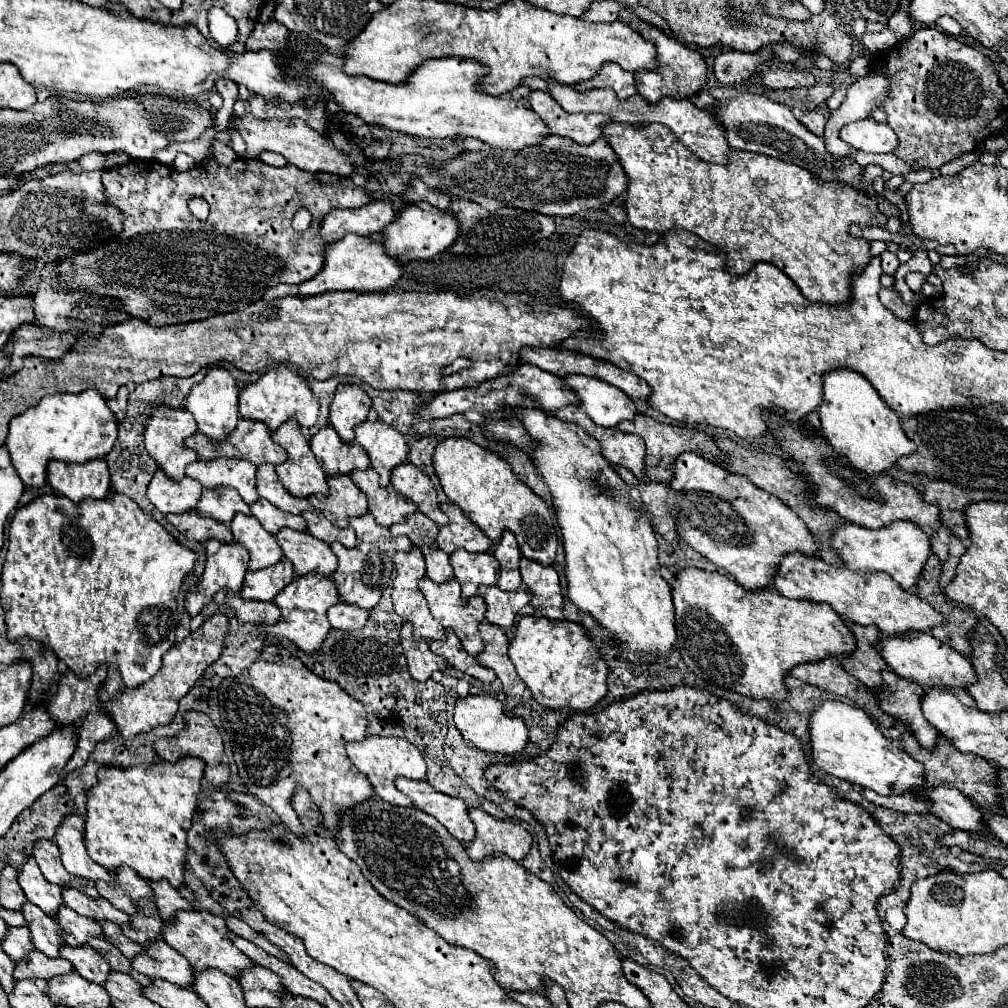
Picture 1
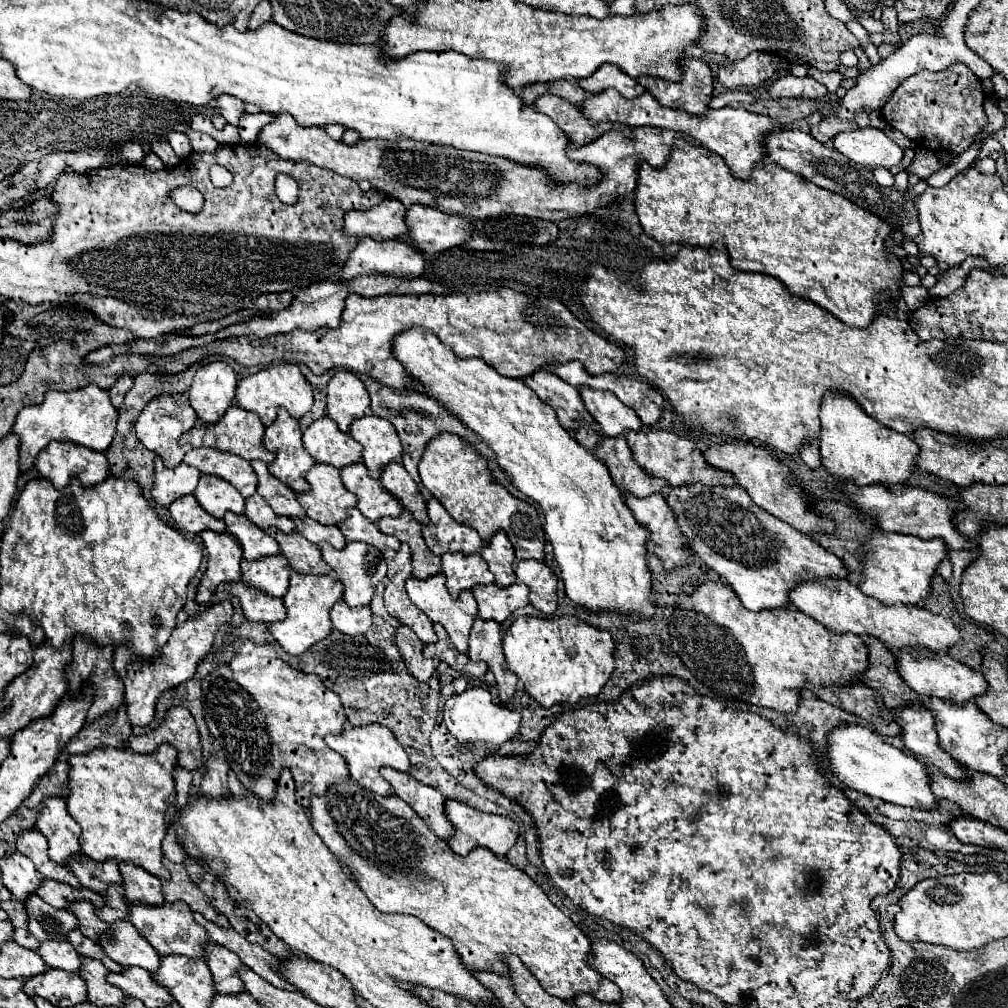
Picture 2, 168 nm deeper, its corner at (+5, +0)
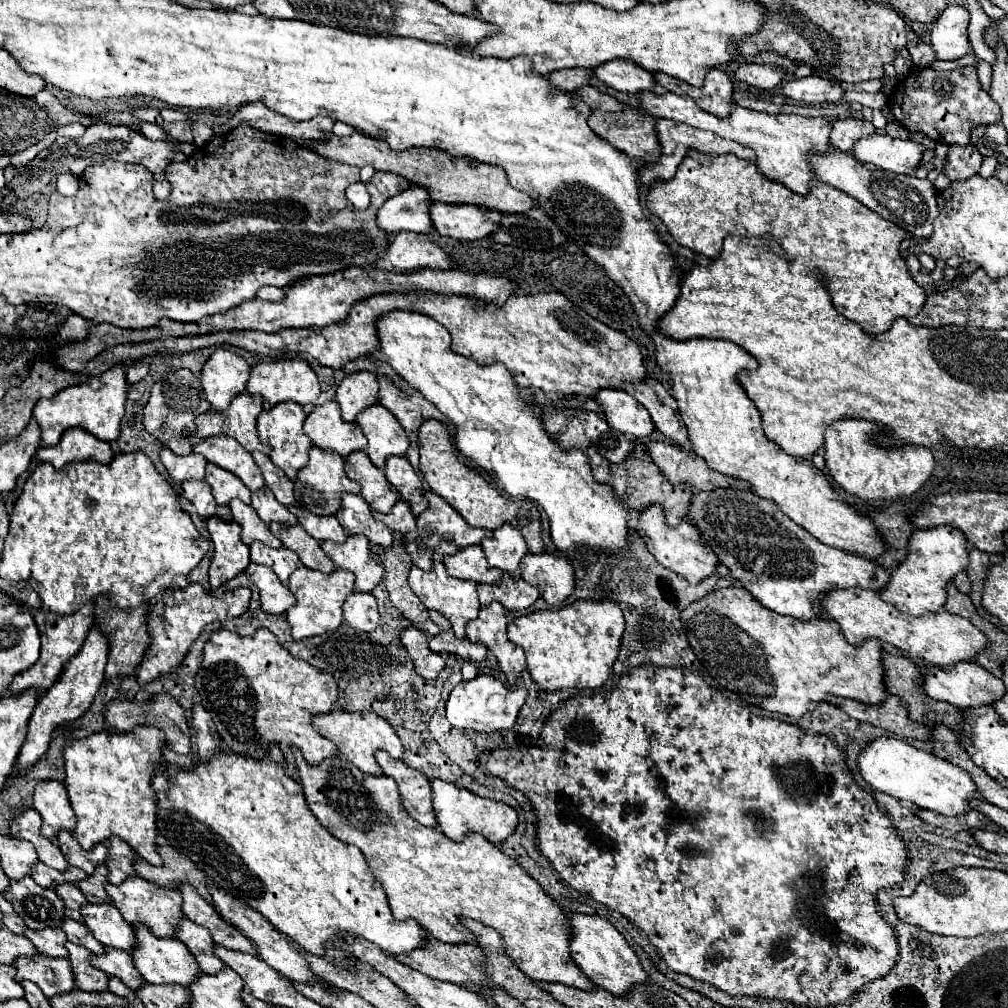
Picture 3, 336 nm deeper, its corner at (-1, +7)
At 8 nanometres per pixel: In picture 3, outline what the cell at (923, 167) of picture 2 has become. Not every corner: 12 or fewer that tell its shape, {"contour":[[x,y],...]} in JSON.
{"contour":[[976,144],[950,146],[944,174],[968,180],[978,174],[982,154]]}

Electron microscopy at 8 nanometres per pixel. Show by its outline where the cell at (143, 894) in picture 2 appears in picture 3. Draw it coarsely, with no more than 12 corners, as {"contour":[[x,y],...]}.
{"contour":[[120,838],[106,840],[108,880],[112,884],[136,876],[134,850]]}

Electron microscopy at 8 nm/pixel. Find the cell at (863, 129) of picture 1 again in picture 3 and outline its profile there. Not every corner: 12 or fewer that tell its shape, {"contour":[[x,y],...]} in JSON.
{"contour":[[886,134],[860,138],[854,156],[894,174],[914,174],[924,146]]}

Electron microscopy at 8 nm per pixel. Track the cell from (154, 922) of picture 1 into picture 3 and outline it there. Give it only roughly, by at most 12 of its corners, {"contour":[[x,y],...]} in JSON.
{"contour":[[98,864],[94,874],[76,882],[90,904],[110,902],[104,882],[108,870]]}

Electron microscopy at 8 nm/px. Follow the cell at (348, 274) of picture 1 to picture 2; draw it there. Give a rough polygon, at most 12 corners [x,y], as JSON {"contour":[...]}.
{"contour":[[362,237],[338,281],[420,277],[424,257],[400,239]]}

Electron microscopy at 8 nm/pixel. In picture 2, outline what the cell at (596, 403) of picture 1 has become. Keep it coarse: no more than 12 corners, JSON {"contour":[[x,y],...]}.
{"contour":[[580,387],[588,413],[608,437],[640,429],[628,405],[606,391]]}

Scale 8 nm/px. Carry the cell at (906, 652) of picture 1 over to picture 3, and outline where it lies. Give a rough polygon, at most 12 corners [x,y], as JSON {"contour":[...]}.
{"contour":[[974,662],[928,668],[932,700],[990,706],[1004,682]]}

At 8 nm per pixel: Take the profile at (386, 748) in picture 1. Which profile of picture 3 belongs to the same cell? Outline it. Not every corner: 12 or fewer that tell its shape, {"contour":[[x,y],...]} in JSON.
{"contour":[[332,710],[312,726],[362,772],[382,776],[374,758],[404,748],[372,712]]}

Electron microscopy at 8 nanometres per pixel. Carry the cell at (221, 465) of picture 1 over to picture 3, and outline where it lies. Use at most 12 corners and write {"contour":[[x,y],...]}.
{"contour":[[230,436],[194,446],[208,462],[236,474],[250,490],[264,486],[260,468]]}

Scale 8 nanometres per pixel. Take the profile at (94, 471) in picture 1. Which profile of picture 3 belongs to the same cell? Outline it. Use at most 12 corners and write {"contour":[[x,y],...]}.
{"contour":[[68,428],[36,458],[62,470],[68,462],[108,464],[114,452],[84,428]]}

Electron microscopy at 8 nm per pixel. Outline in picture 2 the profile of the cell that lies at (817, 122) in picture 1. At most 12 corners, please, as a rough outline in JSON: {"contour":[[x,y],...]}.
{"contour":[[824,117],[812,125],[810,135],[828,143],[842,131],[858,129],[852,121]]}

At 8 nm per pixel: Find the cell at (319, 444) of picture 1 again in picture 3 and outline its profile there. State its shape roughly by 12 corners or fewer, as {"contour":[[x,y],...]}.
{"contour":[[334,400],[310,410],[304,432],[344,458],[366,448],[356,422]]}

